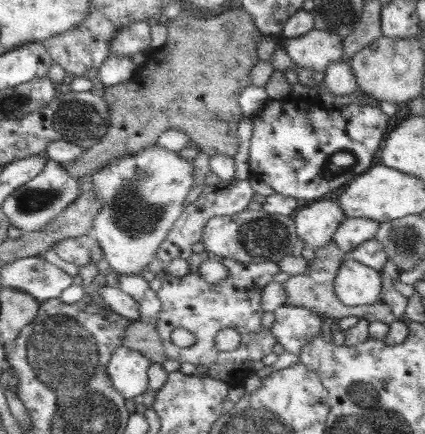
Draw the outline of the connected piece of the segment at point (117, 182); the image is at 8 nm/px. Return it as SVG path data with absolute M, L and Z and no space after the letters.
M156 144L134 153L131 157L115 158L92 175L93 202L102 204L103 207L95 216L88 234L100 243L110 269L127 275L142 275L146 272L144 268L156 260L160 245L168 238L170 230L187 207L186 198L196 185L194 173L195 166L191 160L180 158L177 152Z

